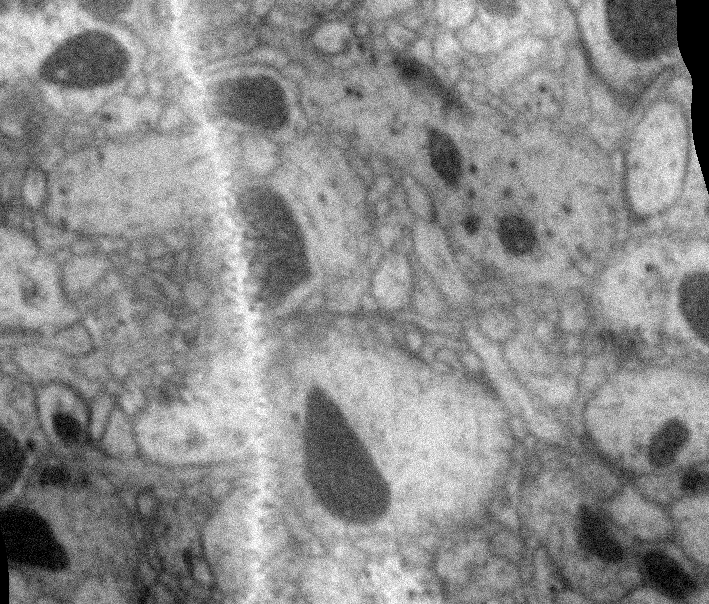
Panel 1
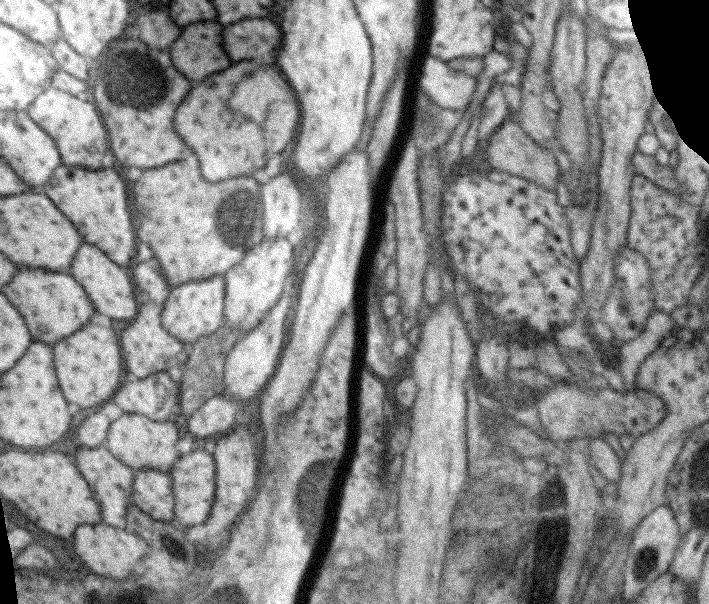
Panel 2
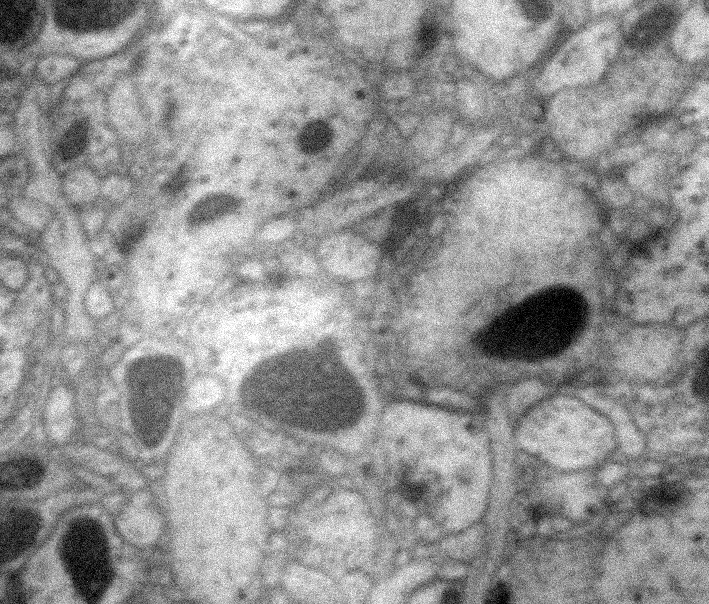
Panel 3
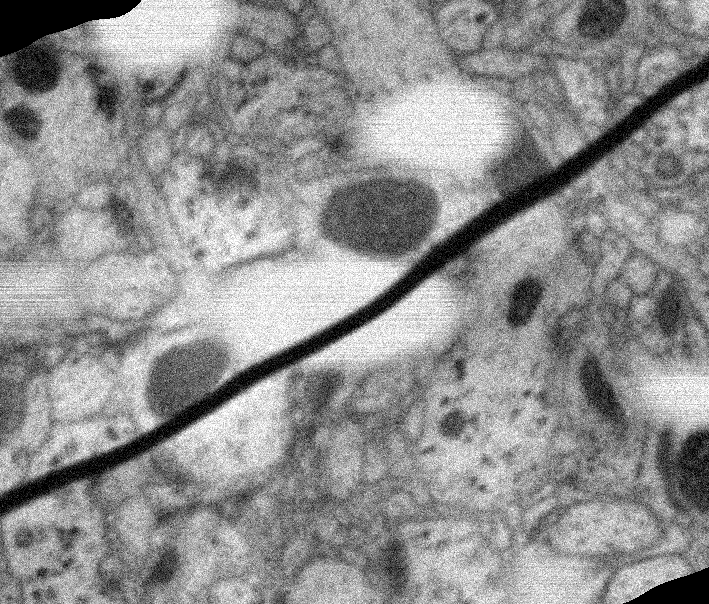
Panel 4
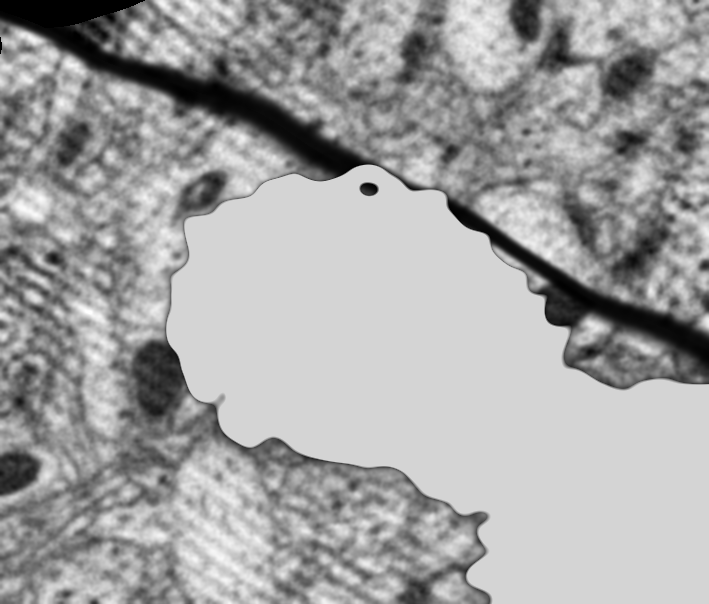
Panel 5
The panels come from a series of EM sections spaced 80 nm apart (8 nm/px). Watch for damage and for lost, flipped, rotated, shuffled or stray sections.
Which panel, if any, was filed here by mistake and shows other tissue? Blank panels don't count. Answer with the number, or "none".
2

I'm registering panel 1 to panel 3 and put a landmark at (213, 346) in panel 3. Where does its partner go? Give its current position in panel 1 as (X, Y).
(298, 154)

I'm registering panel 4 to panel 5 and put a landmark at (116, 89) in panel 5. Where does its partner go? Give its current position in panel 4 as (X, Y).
(653, 357)

